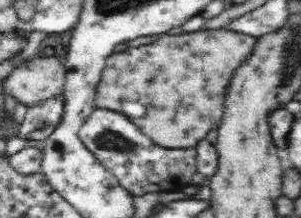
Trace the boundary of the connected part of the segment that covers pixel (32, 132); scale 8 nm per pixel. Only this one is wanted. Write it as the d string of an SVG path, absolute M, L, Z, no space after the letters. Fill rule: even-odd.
M63 96L48 98L46 102L28 108L24 121L19 124L16 137L22 140L43 141L60 124L63 111Z

